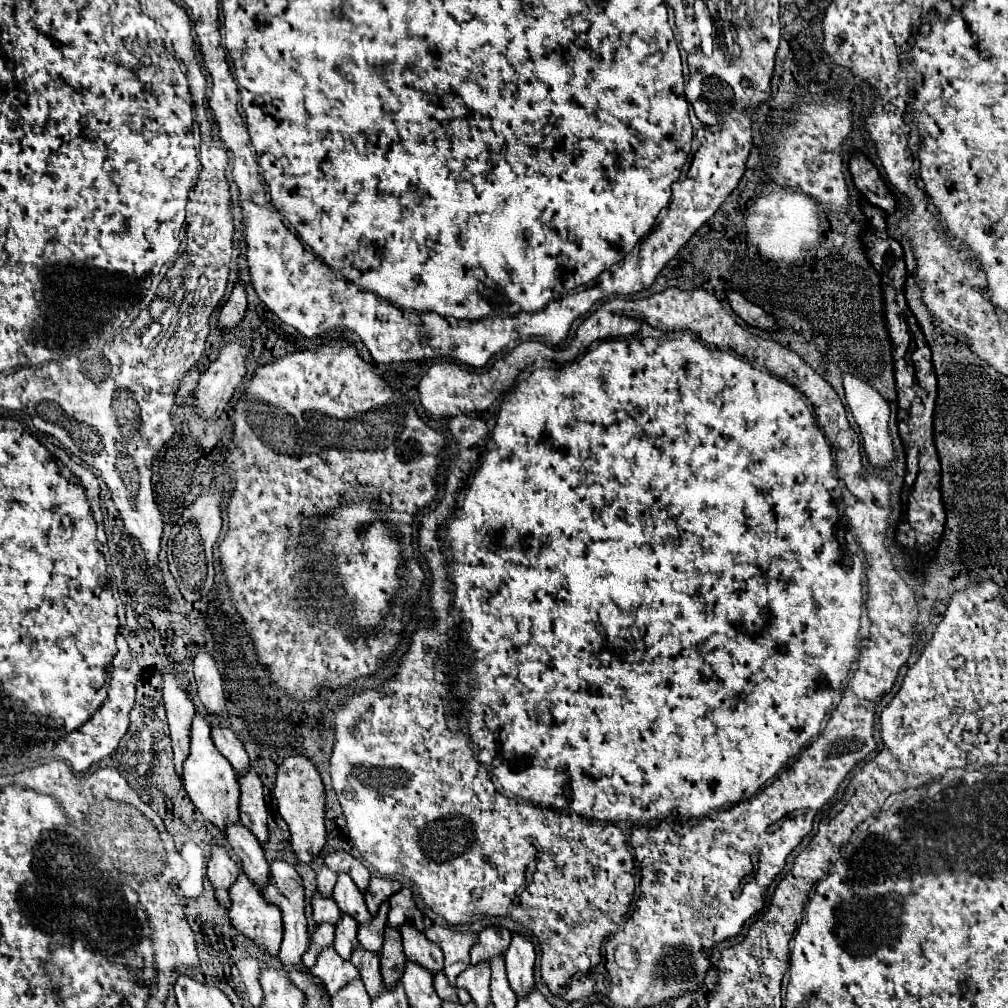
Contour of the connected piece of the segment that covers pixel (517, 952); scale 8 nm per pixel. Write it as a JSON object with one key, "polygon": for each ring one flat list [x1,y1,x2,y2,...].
{"polygon":[[513,934,511,946,505,952,505,968,511,990,515,992,517,998,525,998,535,986,533,964,535,964,533,944,527,938]]}

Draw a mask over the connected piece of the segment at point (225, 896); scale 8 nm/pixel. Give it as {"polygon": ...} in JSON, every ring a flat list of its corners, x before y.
{"polygon":[[213,844,213,854,207,866,207,878,213,884,215,898,223,908,231,908,231,898,229,898,229,888,235,884,239,876,237,864,229,858,227,850,223,846]]}

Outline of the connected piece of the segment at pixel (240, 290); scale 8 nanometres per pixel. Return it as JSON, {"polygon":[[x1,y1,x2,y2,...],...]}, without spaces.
{"polygon":[[237,284,231,292,231,298,227,300,227,304,221,308,221,314,219,314,219,330,227,332,227,330,233,330,241,320,243,320,243,314,245,314,245,308,247,308,247,296,245,296,245,288,243,284]]}

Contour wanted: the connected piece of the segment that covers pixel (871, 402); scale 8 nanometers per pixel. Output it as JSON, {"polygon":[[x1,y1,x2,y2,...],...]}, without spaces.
{"polygon":[[845,374,843,376,843,386,845,386,845,400,847,400,847,406,859,426,859,432,861,432,861,438,863,438,863,448,865,448,865,454,869,458,869,464,875,466,875,468,889,468,895,460,895,452,893,452,893,440,889,436,889,428,887,428,887,422,889,422,889,404,879,396,879,392,875,392,869,384,861,382,859,378,855,376,849,376]]}

